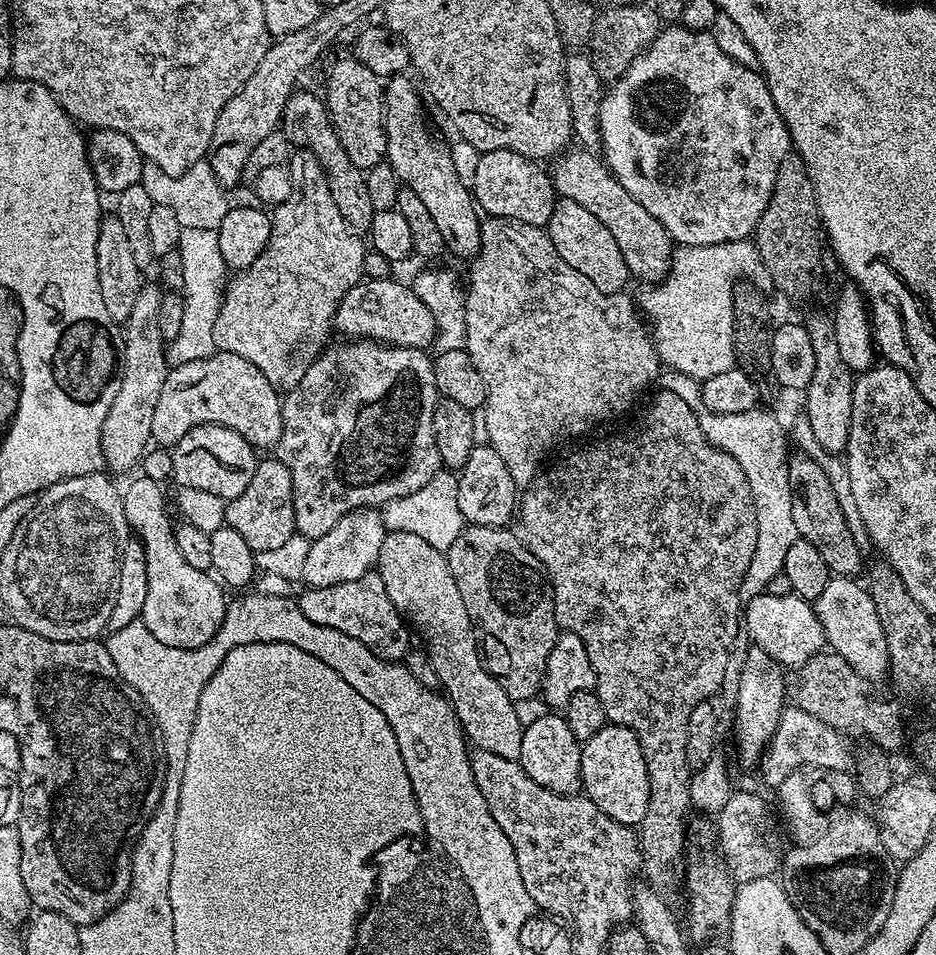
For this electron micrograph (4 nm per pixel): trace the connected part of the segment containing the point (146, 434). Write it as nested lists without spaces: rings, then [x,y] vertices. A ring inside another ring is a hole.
[[[159,283],[141,287],[138,299],[134,301],[134,306],[130,310],[130,318],[122,325],[122,363],[120,366],[120,385],[118,394],[114,394],[114,402],[106,414],[106,422],[102,422],[100,431],[100,445],[104,455],[104,468],[109,473],[128,472],[141,463],[141,460],[150,448],[152,431],[150,421],[154,419],[154,405],[162,395],[162,386],[168,377],[168,353],[166,351],[166,341],[162,338],[162,329],[158,326],[158,306],[162,306],[164,292]]]

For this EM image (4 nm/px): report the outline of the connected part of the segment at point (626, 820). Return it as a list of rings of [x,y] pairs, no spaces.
[[[609,722],[594,738],[583,741],[580,757],[583,795],[592,800],[602,814],[614,818],[614,822],[639,826],[648,809],[648,775],[646,758],[642,758],[642,746],[635,734],[629,728]]]

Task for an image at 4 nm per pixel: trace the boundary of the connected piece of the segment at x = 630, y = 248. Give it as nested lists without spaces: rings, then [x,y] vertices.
[[[579,146],[569,147],[555,157],[550,164],[552,184],[556,187],[557,197],[578,202],[578,206],[590,210],[622,250],[622,262],[626,262],[629,277],[645,280],[645,285],[659,284],[672,266],[674,241],[671,234],[618,182],[613,172],[608,171],[607,163],[597,153],[587,152]]]

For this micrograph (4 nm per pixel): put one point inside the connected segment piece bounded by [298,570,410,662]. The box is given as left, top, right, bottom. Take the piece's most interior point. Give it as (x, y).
(362, 608)

